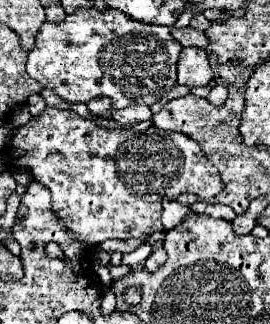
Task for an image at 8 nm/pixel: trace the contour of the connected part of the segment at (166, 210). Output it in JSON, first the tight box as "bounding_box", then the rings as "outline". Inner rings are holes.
{"bounding_box":[163,200,189,230],"outline":[[[163,200],[163,226],[165,226],[165,230],[177,226],[177,222],[181,224],[187,214],[189,214],[187,206],[183,206],[175,200]]]}

